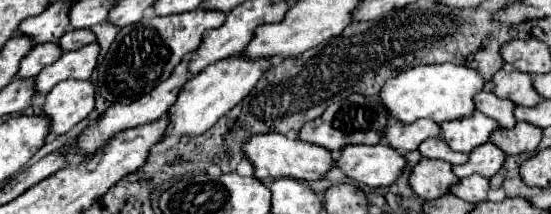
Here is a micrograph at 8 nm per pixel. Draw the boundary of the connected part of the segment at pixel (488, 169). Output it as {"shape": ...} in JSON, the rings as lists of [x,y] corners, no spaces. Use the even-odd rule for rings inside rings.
{"shape":[[[487,142],[469,154],[467,164],[453,166],[453,172],[459,178],[467,178],[471,174],[481,174],[485,178],[491,178],[501,170],[503,162],[505,162],[505,154],[493,142]],[[461,170],[469,170],[469,172],[461,172]]]}

